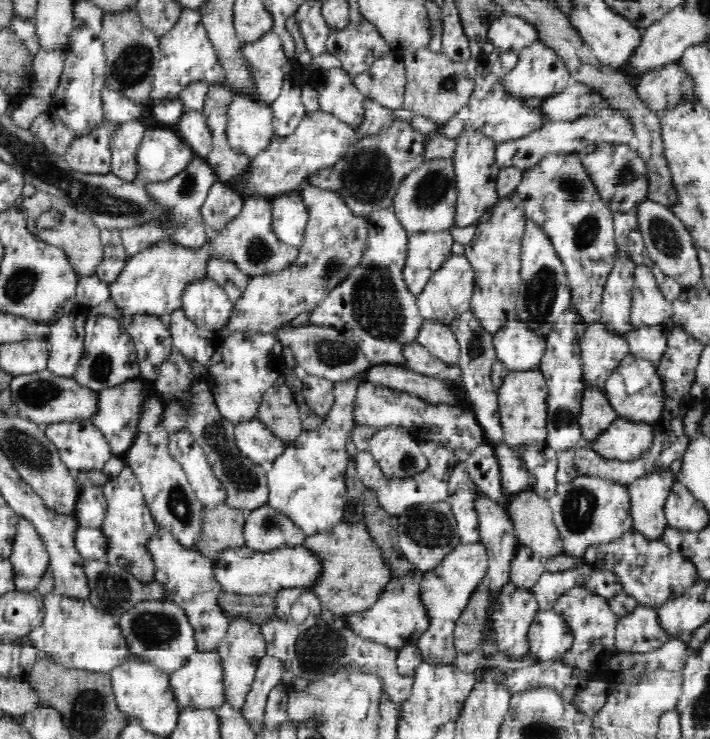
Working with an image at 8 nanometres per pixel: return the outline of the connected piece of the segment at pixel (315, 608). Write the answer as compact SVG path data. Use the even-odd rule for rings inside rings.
M310 588L281 589L273 594L273 597L275 608L272 608L270 622L260 625L268 656L280 659L283 670L290 671L296 677L302 677L309 682L349 668L349 664L365 674L376 674L382 678L382 692L390 695L390 699L396 703L399 721L401 704L411 693L414 681L413 677L402 677L398 673L396 660L399 649L391 649L356 636L348 629L343 617L321 605L321 601Z

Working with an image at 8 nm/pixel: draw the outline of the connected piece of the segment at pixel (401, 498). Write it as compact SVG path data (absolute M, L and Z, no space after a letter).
M354 425L351 428L351 441L355 444L358 453L355 456L355 465L362 479L362 482L376 492L379 503L384 507L389 514L400 515L408 506L416 504L424 504L424 502L440 502L446 501L449 494L449 476L452 469L459 463L456 455L445 446L436 444L435 442L426 441L422 444L422 452L428 459L428 468L416 476L398 480L397 478L386 478L383 475L382 469L379 464L374 460L369 450L370 440L378 429L368 425Z

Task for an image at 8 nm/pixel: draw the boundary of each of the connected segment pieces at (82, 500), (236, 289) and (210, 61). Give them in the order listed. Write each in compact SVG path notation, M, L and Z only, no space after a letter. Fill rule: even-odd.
M101 486L86 487L80 491L74 516L80 526L101 527L106 516L107 504Z
M210 258L206 272L210 278L223 287L234 303L242 296L248 284L248 275L234 263L223 258Z
M182 9L178 22L168 31L168 34L159 37L159 50L162 54L153 80L150 100L156 102L162 99L180 99L180 92L195 82L207 82L209 85L226 84L226 73L216 57L216 51L208 38L206 29L201 21L201 14L197 9Z

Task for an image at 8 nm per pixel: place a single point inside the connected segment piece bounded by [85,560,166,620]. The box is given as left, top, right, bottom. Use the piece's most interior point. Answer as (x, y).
(113, 590)

